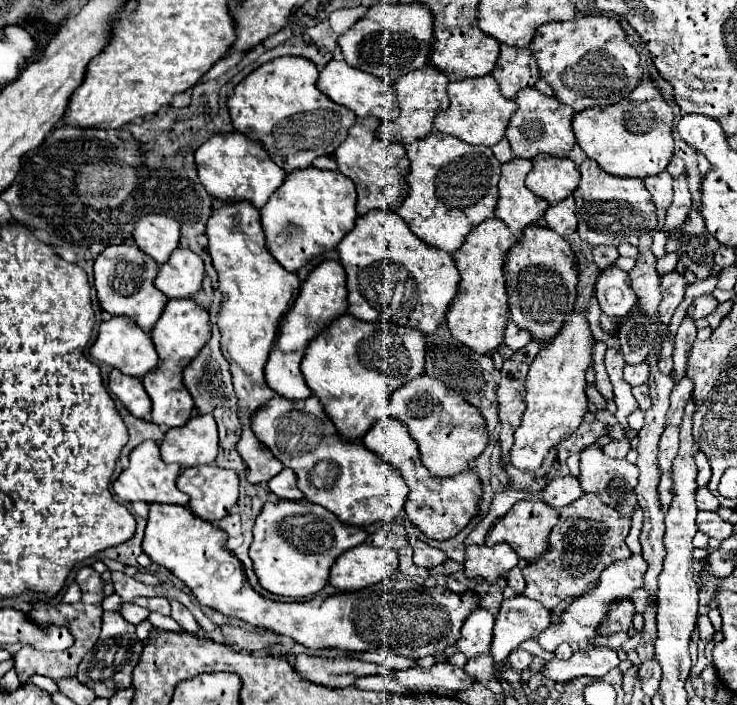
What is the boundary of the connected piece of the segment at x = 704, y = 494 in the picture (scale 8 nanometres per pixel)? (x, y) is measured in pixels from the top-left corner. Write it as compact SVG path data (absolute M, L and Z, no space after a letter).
M707 487L697 489L697 509L701 511L717 511L719 509L719 501L713 493L709 493Z

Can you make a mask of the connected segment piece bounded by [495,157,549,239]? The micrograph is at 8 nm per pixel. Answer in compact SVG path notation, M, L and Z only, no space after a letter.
M517 157L501 165L499 203L495 207L495 217L499 217L517 239L523 239L523 231L535 225L549 207L543 197L537 197L525 185L525 177L531 173L531 169L531 161Z

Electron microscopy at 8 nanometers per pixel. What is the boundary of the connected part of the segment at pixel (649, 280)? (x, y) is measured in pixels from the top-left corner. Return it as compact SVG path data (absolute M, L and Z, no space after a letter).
M651 239L639 241L639 255L633 271L629 271L631 287L641 299L641 313L657 317L657 305L661 301L659 275L655 271L655 255L651 253Z

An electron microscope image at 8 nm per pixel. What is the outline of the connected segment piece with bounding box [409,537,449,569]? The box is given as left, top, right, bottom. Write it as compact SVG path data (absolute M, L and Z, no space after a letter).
M411 537L409 545L413 547L413 561L415 561L415 565L431 569L431 567L435 567L435 565L439 565L439 563L443 563L443 561L449 559L447 553L443 553L441 549L435 549L431 545L427 545L421 539L413 539Z

